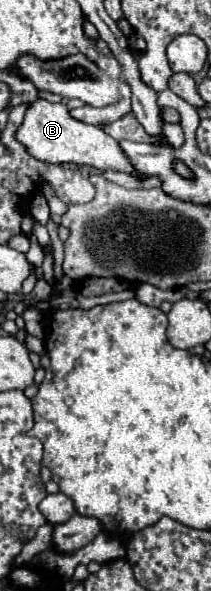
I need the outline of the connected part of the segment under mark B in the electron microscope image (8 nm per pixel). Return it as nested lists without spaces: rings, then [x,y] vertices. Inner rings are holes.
[[[36,100],[30,104],[26,118],[16,132],[16,138],[26,146],[26,150],[42,162],[50,164],[78,164],[78,166],[92,166],[98,170],[114,170],[114,172],[126,172],[132,174],[134,166],[130,158],[124,154],[120,144],[106,134],[98,126],[84,124],[70,116],[66,104],[52,104],[48,100]]]

